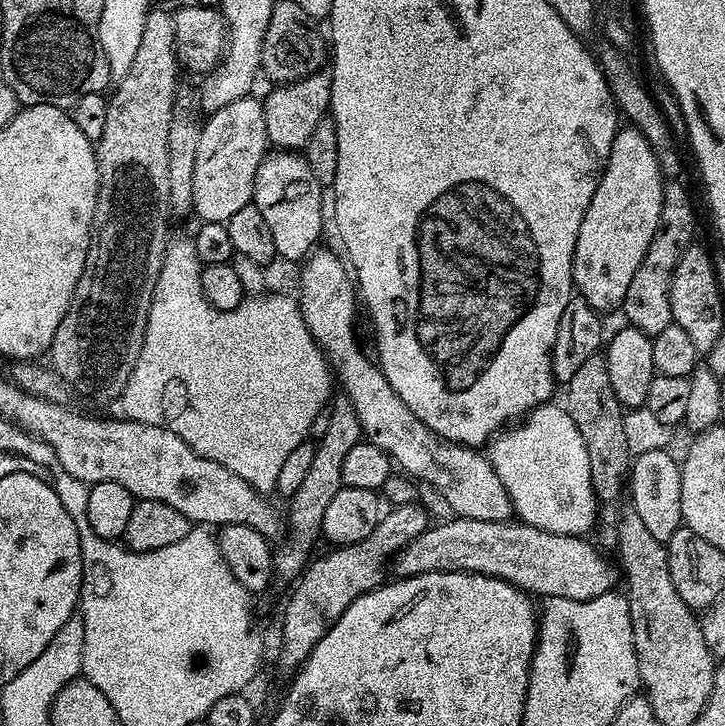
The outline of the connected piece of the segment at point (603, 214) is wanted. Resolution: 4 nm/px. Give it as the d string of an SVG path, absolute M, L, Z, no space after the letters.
M621 127L610 146L610 158L598 182L598 190L594 190L590 206L586 206L586 218L582 218L578 226L572 259L572 287L578 293L579 299L585 300L595 312L607 314L615 308L617 311L623 305L626 286L630 286L638 266L642 266L642 258L646 258L650 238L654 238L654 230L658 230L665 183L647 138L636 128Z

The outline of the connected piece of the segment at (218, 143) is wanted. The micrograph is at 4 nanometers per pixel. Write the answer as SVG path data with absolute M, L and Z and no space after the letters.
M249 94L240 100L230 102L226 106L222 106L216 112L211 113L203 121L200 137L198 138L198 155L194 157L194 202L192 203L192 211L203 222L218 222L219 224L227 224L230 218L234 218L234 214L238 214L238 210L242 210L242 206L252 203L252 195L254 194L254 180L258 174L258 166L262 166L264 157L270 151L268 143L268 135L266 134L266 114L264 113L264 105L259 99L255 100L255 95Z

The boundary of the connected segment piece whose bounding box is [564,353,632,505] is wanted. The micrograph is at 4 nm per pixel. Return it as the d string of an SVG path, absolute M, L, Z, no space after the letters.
M596 353L588 358L585 365L566 382L565 388L564 407L585 443L587 460L590 462L591 486L596 491L596 499L601 505L612 504L619 498L623 488L625 491L632 455L624 431L624 410L610 386L603 355Z

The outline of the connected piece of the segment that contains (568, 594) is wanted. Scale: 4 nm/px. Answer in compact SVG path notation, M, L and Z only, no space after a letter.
M456 516L449 518L445 524L433 523L418 538L402 550L398 550L390 561L390 572L393 577L417 576L423 572L477 572L483 576L496 576L507 584L523 589L536 598L570 598L571 600L589 600L613 591L618 584L618 568L599 552L595 543L587 544L587 539L578 536L550 534L538 530L523 522L484 522L474 518Z

